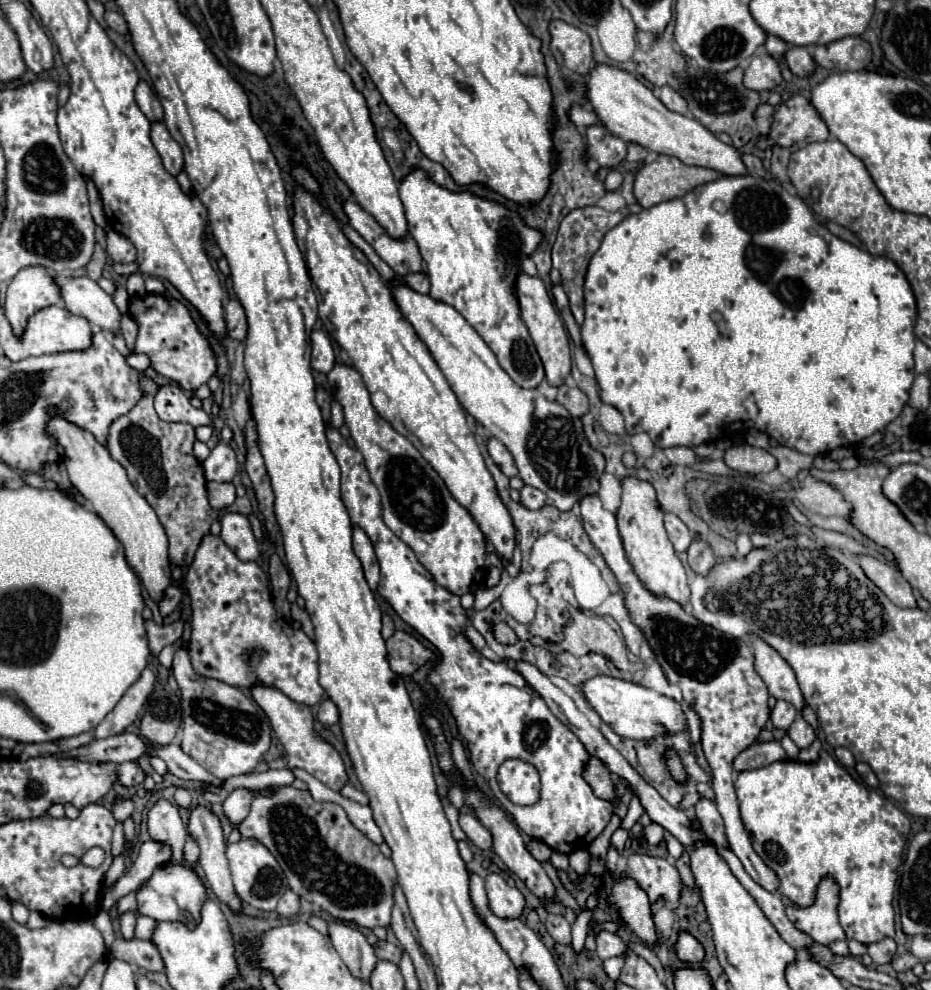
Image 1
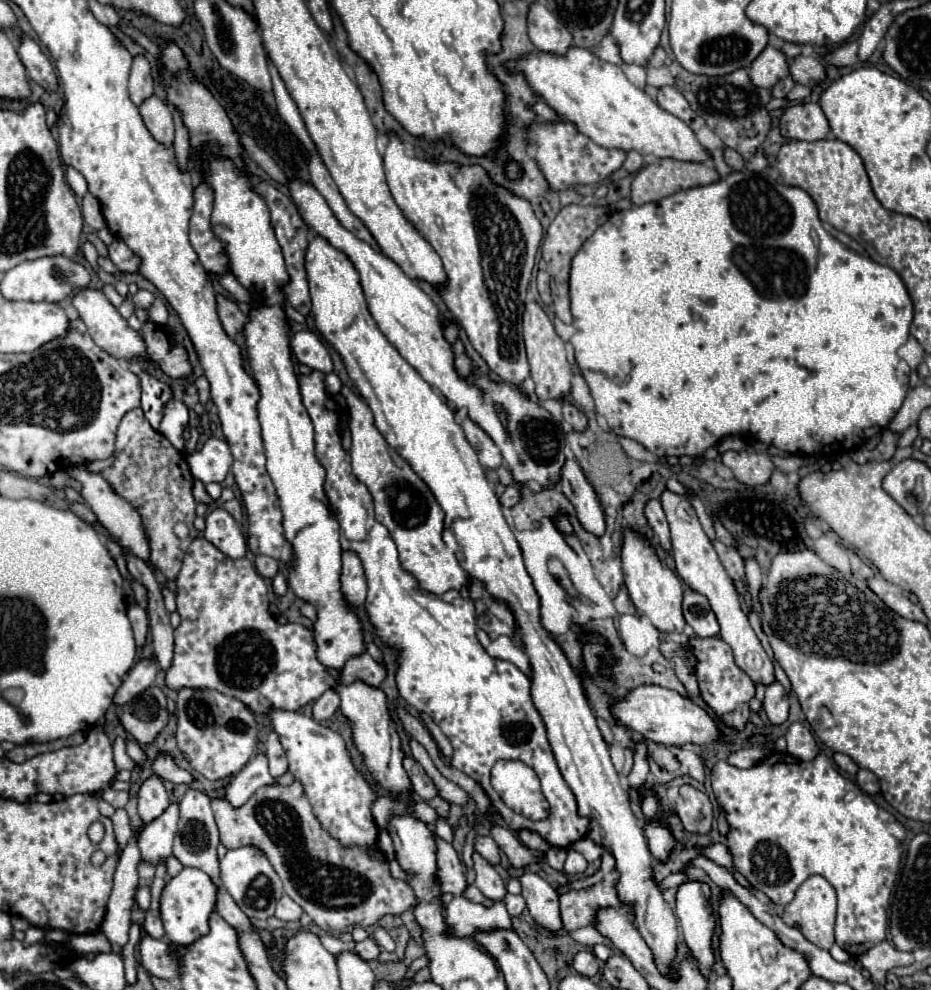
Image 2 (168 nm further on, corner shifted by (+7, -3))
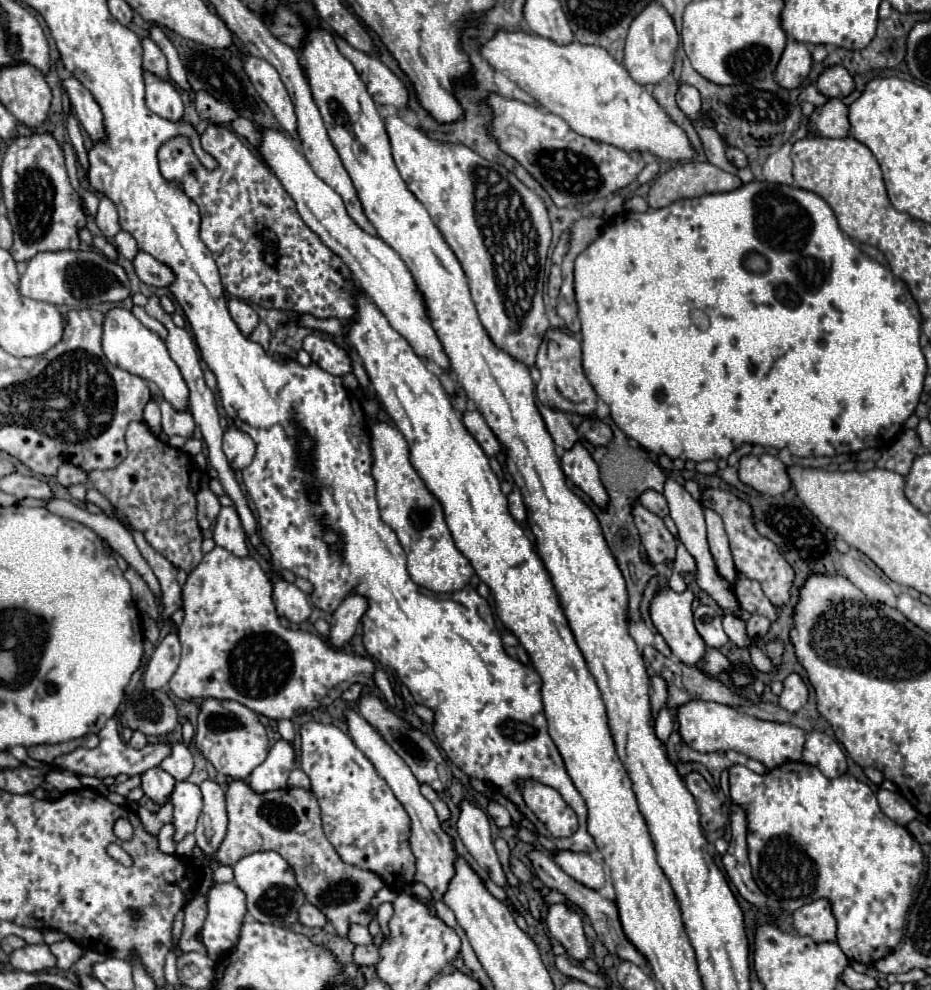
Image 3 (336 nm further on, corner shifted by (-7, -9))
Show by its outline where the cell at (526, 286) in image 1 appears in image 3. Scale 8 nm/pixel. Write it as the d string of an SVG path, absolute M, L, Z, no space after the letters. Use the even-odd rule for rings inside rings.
M549 328L543 336L543 342L539 346L537 352L537 368L541 372L541 380L535 388L537 400L553 410L561 410L561 412L575 412L575 414L591 414L595 412L595 402L597 402L597 394L591 386L591 382L587 380L587 376L583 374L583 366L581 366L581 344L565 334L559 328Z

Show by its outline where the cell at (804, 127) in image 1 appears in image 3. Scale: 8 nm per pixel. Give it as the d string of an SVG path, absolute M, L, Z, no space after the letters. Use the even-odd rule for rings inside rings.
M839 98L827 100L823 108L817 108L809 116L809 132L819 138L845 138L849 134L849 120L847 120L847 106Z

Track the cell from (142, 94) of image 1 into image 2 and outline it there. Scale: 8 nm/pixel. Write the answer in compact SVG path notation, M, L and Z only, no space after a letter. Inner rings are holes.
M135 56L129 76L129 96L135 104L141 104L141 100L149 98L151 94L153 94L151 64L145 56Z

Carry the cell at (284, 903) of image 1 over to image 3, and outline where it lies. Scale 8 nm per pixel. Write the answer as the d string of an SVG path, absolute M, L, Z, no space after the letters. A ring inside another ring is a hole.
M305 902L305 904L299 908L299 922L301 922L303 926L311 926L311 928L319 926L319 928L321 928L321 926L325 926L327 918L325 918L323 912L317 910L313 904Z

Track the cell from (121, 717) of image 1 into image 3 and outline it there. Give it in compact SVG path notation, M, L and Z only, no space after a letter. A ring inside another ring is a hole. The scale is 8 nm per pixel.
M171 632L153 652L143 674L143 688L145 690L165 688L179 666L179 656L181 656L181 644L177 632Z

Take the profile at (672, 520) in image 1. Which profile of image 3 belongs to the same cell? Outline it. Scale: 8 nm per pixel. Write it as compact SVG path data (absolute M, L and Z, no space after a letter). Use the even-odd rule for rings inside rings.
M655 490L643 492L639 500L641 500L641 504L643 504L649 512L653 512L653 514L657 514L657 516L661 516L661 518L665 518L665 516L669 514L669 506L667 506L665 496L659 494L659 492L655 492Z

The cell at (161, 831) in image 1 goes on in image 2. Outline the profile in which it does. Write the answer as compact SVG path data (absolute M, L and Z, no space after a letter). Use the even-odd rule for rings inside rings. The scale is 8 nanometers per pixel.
M149 776L141 784L137 798L139 798L139 816L145 824L149 824L149 820L155 820L157 816L161 816L161 812L169 804L169 796L167 796L163 778L161 776Z

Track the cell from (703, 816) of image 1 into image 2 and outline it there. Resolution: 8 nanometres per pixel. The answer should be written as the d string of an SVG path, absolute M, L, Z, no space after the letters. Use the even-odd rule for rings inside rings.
M685 784L679 788L677 796L677 814L685 830L693 834L707 834L713 822L713 804L705 792Z

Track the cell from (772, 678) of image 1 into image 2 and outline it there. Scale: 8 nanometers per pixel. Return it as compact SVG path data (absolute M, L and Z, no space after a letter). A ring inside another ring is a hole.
M663 490L661 494L661 506L663 506L663 512L667 516L667 522L669 522L669 530L671 530L671 544L673 544L673 558L675 558L675 564L677 564L677 574L681 576L681 580L695 592L707 596L709 604L711 604L711 610L715 612L717 616L717 622L719 622L719 638L723 642L727 642L733 650L733 656L735 656L735 664L749 674L749 678L755 682L755 684L771 684L775 680L773 676L773 664L769 660L769 656L765 654L759 638L755 636L743 608L741 608L741 602L739 602L739 596L737 596L737 590L733 588L733 580L729 580L729 574L725 572L725 568L721 568L721 562L717 560L717 552L711 544L711 540L707 538L707 534L703 532L699 520L695 514L691 514L687 520L681 520L677 516L677 506L681 504L681 496L679 494L673 494L669 490Z

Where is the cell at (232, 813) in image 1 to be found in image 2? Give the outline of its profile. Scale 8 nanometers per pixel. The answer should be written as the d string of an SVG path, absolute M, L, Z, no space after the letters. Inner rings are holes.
M263 752L255 754L231 780L225 798L233 804L233 806L241 806L245 804L245 800L249 800L249 796L265 786L265 784L273 784L275 778L269 774L267 768L267 756Z

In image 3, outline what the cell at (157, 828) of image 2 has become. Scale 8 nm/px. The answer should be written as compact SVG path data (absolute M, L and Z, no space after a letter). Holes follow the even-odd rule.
M183 780L177 782L175 792L171 794L171 804L173 804L173 826L175 834L173 840L181 842L187 834L195 830L197 818L201 814L201 790L199 786Z

